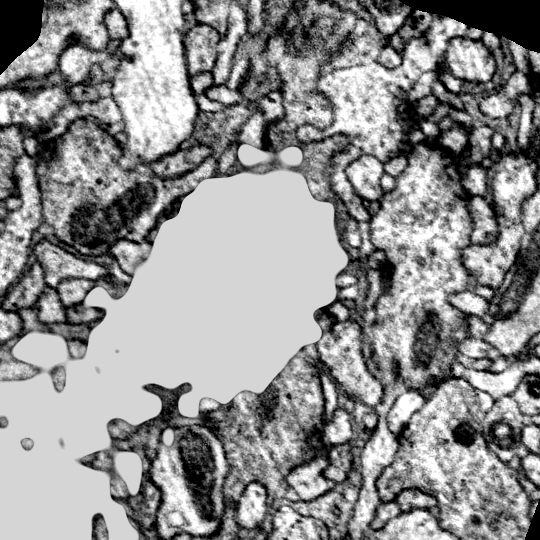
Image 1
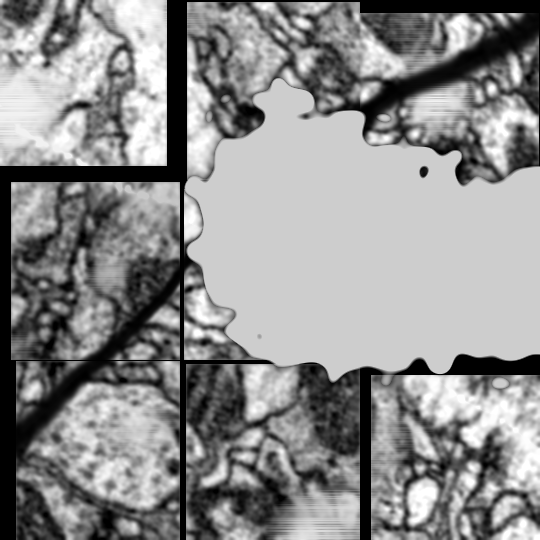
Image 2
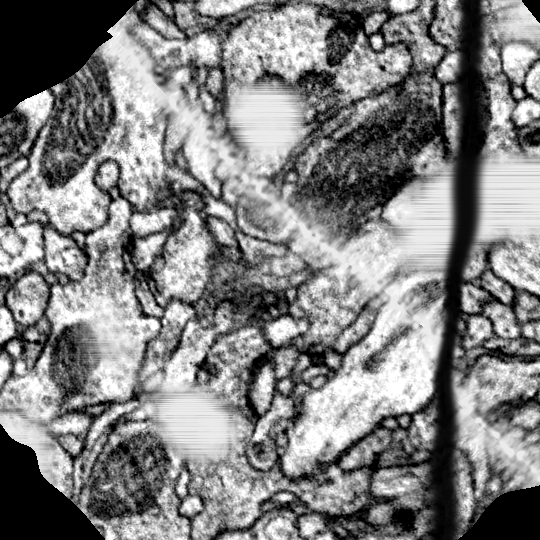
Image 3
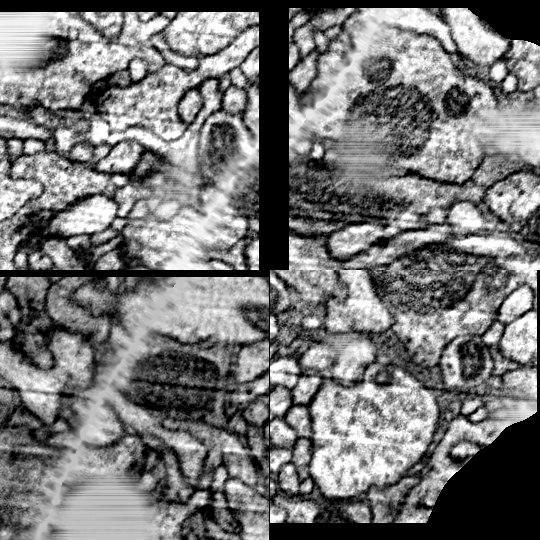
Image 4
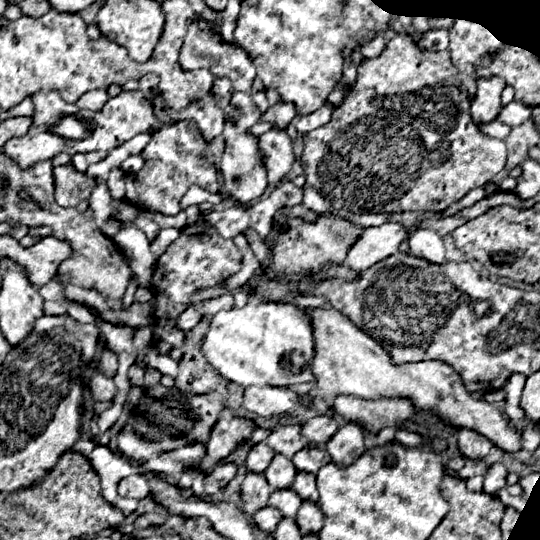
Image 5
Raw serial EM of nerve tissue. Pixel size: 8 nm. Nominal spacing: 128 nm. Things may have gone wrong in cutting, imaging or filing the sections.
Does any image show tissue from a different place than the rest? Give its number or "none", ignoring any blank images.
none

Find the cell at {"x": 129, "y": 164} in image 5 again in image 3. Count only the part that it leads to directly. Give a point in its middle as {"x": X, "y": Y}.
{"x": 179, "y": 369}

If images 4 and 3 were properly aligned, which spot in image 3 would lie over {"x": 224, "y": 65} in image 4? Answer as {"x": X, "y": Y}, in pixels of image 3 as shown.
{"x": 188, "y": 175}

